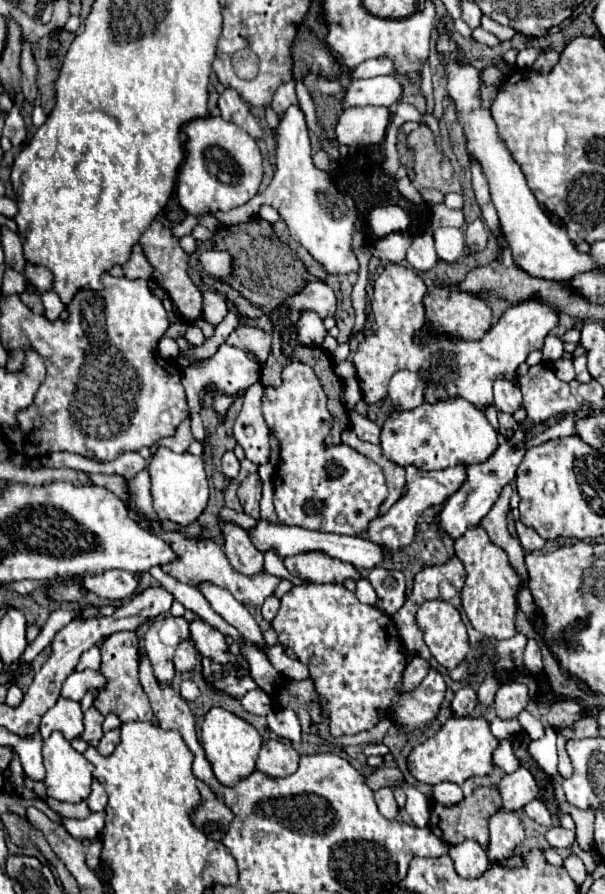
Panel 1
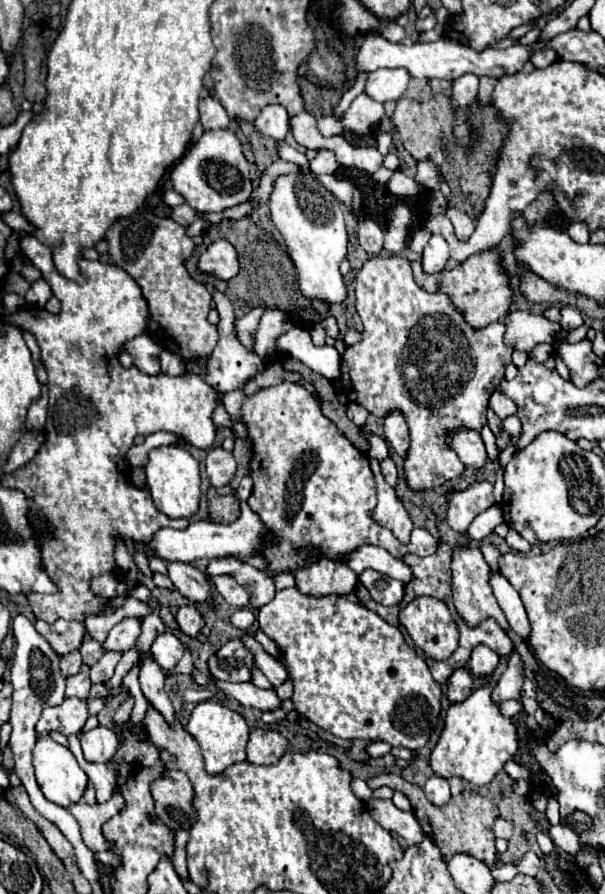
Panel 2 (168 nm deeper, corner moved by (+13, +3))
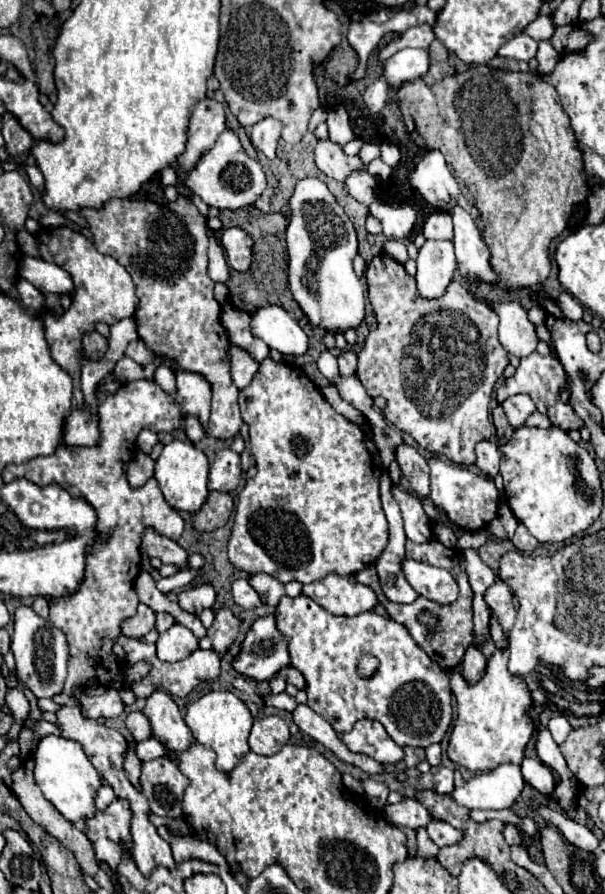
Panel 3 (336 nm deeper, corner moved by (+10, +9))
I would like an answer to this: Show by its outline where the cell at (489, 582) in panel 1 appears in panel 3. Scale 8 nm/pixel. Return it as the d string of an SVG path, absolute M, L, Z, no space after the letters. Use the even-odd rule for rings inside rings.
M502 582L490 586L484 594L486 604L490 606L490 610L498 616L504 632L510 632L516 620L516 610L512 606L512 596L510 596L510 588Z

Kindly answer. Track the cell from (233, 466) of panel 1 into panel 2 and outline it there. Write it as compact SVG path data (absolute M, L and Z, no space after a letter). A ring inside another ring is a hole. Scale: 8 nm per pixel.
M211 448L205 460L205 466L207 466L207 476L213 488L227 486L233 480L235 470L237 470L233 454L225 452L223 448Z

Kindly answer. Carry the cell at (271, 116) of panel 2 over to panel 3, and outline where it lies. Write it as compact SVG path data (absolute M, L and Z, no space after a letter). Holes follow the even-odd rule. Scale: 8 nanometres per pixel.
M264 118L260 120L258 124L252 126L252 132L250 132L250 138L252 138L252 144L264 152L264 156L268 158L274 158L276 154L276 142L282 134L282 122L276 120L276 118Z

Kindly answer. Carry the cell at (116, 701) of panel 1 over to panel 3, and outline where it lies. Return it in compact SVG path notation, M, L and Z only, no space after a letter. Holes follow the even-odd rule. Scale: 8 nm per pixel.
M140 604L138 612L124 620L122 634L126 638L140 638L140 636L148 634L152 628L154 628L154 612L146 604Z

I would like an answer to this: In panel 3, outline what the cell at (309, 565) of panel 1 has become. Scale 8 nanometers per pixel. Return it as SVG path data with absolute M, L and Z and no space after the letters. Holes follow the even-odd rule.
M336 572L328 574L326 578L306 584L304 586L304 594L310 596L312 600L316 600L318 604L322 604L328 612L332 614L346 614L346 616L356 616L358 612L366 612L372 610L376 600L376 594L356 582L356 578L350 576L338 576ZM316 584L324 584L324 592L316 592Z

